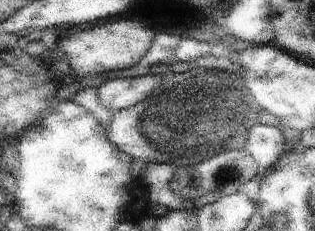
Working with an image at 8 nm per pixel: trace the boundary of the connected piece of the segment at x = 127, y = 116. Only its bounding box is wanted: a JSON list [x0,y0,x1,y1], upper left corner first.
[107,60,262,167]

